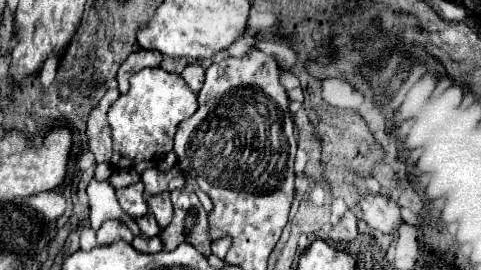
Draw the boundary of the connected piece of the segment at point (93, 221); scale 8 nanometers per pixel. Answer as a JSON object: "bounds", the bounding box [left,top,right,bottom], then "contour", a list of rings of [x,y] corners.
{"bounds":[88,179,140,236],"contour":[[[92,179],[88,185],[88,199],[90,199],[90,225],[92,225],[92,229],[98,229],[100,223],[104,223],[108,219],[118,219],[130,227],[134,236],[140,234],[135,220],[130,219],[122,211],[122,207],[118,205],[116,195],[114,195],[114,187],[108,179],[106,181]]]}

